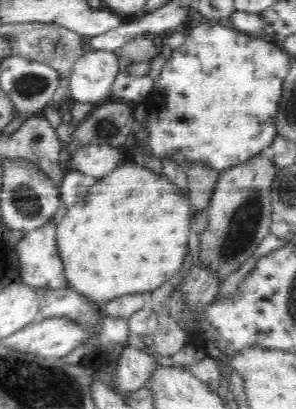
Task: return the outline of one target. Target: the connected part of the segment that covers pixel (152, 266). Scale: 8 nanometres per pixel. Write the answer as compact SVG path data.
M130 159L123 160L102 179L97 179L84 200L70 205L64 217L57 222L57 250L63 262L68 287L100 308L106 301L118 299L122 295L158 289L182 267L189 253L191 221L196 215L188 194L183 195L164 173L154 173Z

